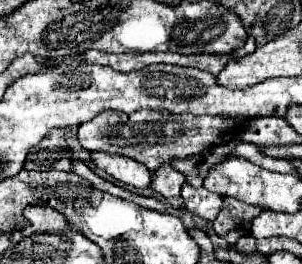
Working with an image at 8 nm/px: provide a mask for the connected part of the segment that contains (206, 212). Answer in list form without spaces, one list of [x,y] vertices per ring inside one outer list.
[[[189,183],[183,185],[181,197],[183,197],[185,207],[193,215],[203,217],[203,219],[209,219],[209,221],[213,221],[219,215],[221,203],[223,203],[223,197],[221,195],[213,195],[211,191],[205,191],[205,187],[193,187]]]

